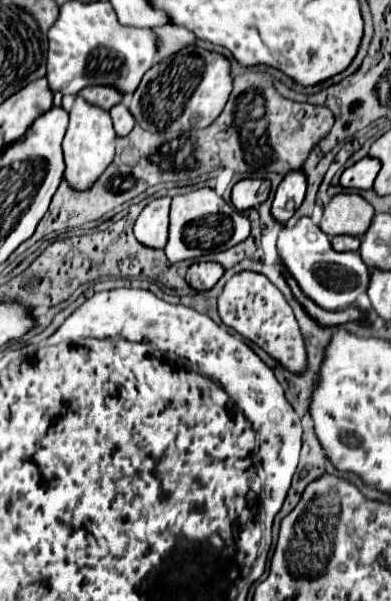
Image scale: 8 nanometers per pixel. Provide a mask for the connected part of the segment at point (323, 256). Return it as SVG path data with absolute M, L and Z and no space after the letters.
M300 217L294 225L280 225L278 235L280 263L294 277L302 293L326 311L338 311L352 305L358 295L366 293L370 269L362 263L358 253L338 253L330 245L330 237L312 223L310 217Z

